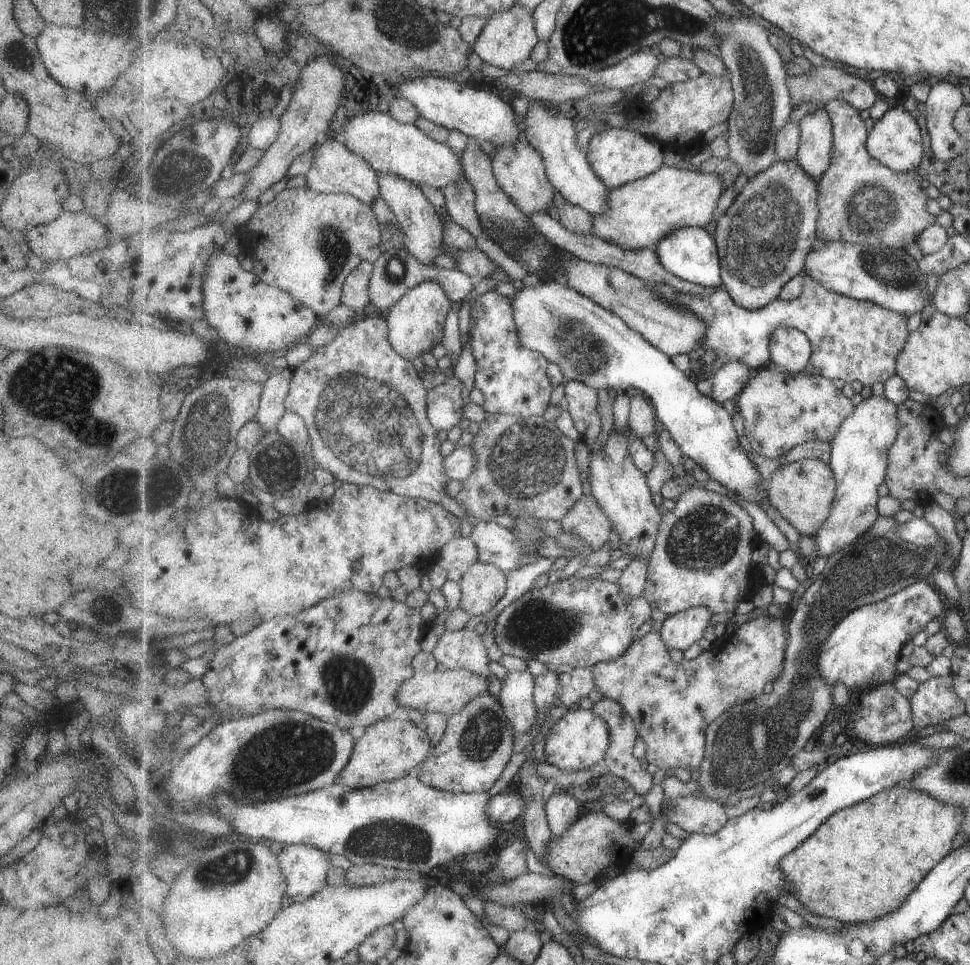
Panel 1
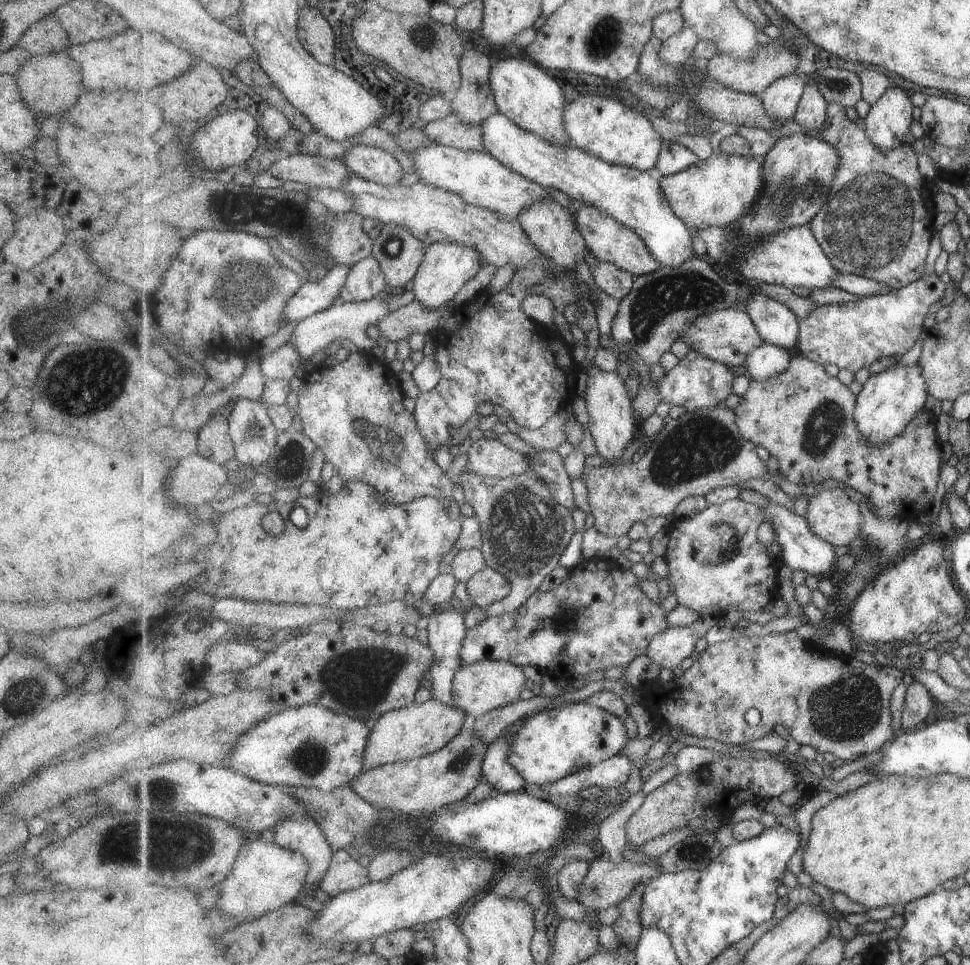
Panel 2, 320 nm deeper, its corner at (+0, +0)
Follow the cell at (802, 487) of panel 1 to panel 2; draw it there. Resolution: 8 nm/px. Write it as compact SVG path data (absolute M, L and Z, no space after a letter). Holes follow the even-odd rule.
M841 487L826 489L808 501L806 519L814 534L834 546L851 546L862 532L864 516Z

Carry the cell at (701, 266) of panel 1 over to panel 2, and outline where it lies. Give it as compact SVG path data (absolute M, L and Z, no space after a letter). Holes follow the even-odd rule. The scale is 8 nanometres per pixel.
M495 113L482 123L484 130L485 151L498 158L505 166L511 167L515 172L565 193L570 199L578 199L585 204L599 208L600 211L610 214L614 219L632 228L646 242L655 258L662 262L662 266L679 266L688 258L693 257L693 234L691 228L678 217L671 208L670 200L663 192L659 174L655 171L642 171L635 167L605 162L602 158L588 153L582 148L569 145L556 145L536 132L525 130L514 123L507 115Z

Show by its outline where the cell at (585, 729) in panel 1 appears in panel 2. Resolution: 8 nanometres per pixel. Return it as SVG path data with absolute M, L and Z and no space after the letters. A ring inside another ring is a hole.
M571 701L521 720L510 740L508 761L523 775L528 787L536 789L619 755L629 739L618 716L587 701Z

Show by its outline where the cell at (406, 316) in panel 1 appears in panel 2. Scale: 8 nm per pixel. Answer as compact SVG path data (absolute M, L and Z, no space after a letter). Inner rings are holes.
M437 241L426 247L426 254L411 286L416 292L417 301L421 301L426 309L437 310L449 301L469 282L477 276L483 262L482 254L475 248L463 243Z

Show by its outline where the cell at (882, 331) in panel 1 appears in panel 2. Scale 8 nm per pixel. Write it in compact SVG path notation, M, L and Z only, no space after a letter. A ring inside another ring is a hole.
M935 230L930 254L927 257L927 272L919 280L885 294L863 297L859 301L818 306L807 318L800 319L799 350L807 358L820 362L823 366L836 364L837 367L846 368L853 374L859 372L863 367L870 368L877 359L883 357L900 358L905 352L909 352L915 346L915 342L919 340L921 332L925 332L923 327L925 318L931 311L935 310L943 298L945 284L935 274L935 262L937 262L941 252L943 252L942 238L940 231Z

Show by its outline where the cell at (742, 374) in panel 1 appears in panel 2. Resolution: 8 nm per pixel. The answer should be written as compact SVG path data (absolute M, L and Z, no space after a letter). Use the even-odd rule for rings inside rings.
M763 343L747 358L746 376L751 380L766 379L785 372L792 363L791 352L782 346Z

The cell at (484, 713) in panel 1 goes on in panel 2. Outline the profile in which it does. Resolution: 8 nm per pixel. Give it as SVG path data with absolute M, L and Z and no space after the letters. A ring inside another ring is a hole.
M470 725L437 752L409 759L387 763L355 777L349 786L375 808L391 807L416 817L431 815L457 802L463 802L467 794L481 782L483 763L489 745L475 736Z

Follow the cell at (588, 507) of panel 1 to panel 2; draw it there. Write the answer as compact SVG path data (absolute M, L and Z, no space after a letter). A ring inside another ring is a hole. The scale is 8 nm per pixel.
M723 401L719 406L686 411L680 417L668 420L658 436L644 447L643 456L637 462L600 467L587 465L582 479L588 489L590 511L595 518L594 528L604 535L621 536L627 535L636 522L673 514L681 500L689 496L707 496L715 488L743 483L753 478L771 480L771 474L774 473L769 472L767 463L759 459L757 445L742 435L736 411L727 408Z

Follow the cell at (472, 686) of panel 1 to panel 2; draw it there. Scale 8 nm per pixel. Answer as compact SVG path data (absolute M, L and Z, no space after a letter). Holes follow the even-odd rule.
M487 659L473 664L463 664L454 678L455 706L464 710L470 721L476 720L493 709L518 701L521 692L525 689L525 682L527 682L527 676L523 666L517 666L506 660Z

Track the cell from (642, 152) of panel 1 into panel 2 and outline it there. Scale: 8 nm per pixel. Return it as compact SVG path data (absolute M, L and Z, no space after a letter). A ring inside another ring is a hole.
M587 92L566 104L565 128L575 147L602 158L605 162L654 171L665 141L645 114L625 106L621 100Z

